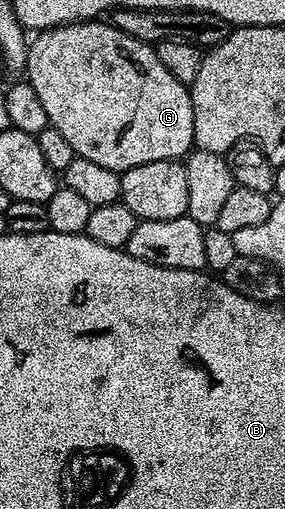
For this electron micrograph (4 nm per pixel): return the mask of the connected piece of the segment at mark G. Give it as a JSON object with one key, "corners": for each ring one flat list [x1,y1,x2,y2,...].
{"corners":[[96,19,62,24,59,28,39,31,35,35,38,37,29,41,24,76,44,106,47,125,64,134,75,156,108,166,108,170,119,174,132,170,132,166,144,166,144,162,182,160,194,148,189,87,168,74,151,45,124,34,113,23,102,23]]}

